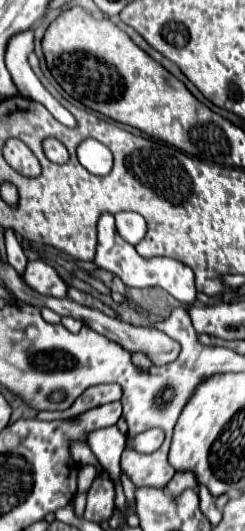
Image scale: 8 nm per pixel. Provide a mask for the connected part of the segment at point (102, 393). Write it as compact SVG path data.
M98 384L98 386L88 388L68 410L64 410L64 412L38 412L36 418L38 420L72 418L72 416L78 416L80 412L86 412L86 410L98 406L98 404L114 402L114 400L120 400L120 398L122 398L122 388L118 384Z

